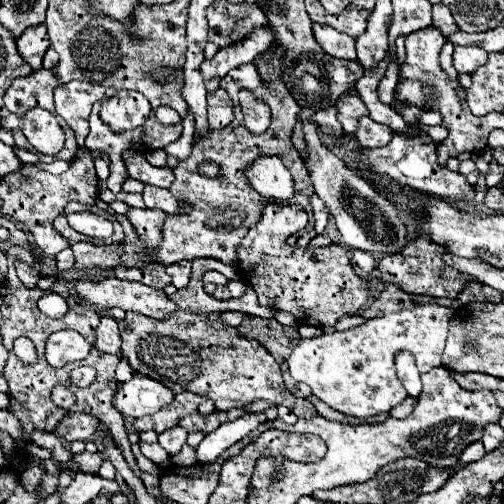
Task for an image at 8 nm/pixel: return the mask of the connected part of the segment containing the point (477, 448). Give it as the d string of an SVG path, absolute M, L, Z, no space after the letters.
M478 440L478 442L474 442L474 444L468 444L468 446L466 446L466 450L464 450L464 452L462 452L462 456L460 456L460 462L470 464L470 462L480 460L484 454L486 454L486 450L484 450L482 442Z

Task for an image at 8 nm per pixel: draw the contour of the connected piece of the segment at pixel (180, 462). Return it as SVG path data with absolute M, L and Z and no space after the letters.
M184 444L182 450L176 456L172 456L172 460L176 466L192 466L196 462L196 452L188 444Z

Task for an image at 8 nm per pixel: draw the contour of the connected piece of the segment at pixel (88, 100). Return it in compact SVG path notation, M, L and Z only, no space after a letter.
M68 82L68 84L60 84L54 90L56 114L76 132L76 140L84 140L88 136L88 116L92 112L92 104L98 100L104 100L104 88L90 82Z

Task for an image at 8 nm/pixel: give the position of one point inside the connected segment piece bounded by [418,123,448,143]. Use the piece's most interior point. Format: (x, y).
(438, 133)

